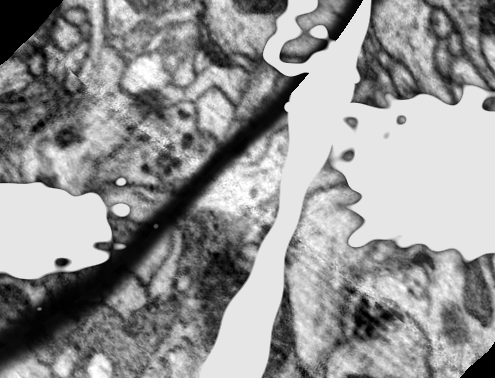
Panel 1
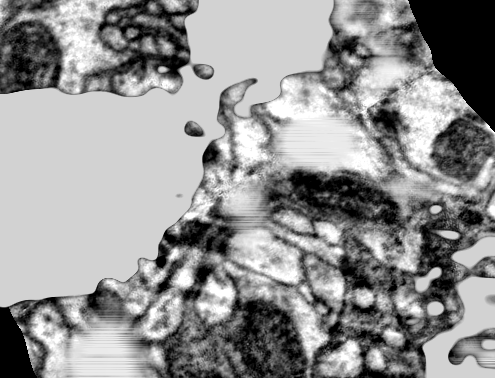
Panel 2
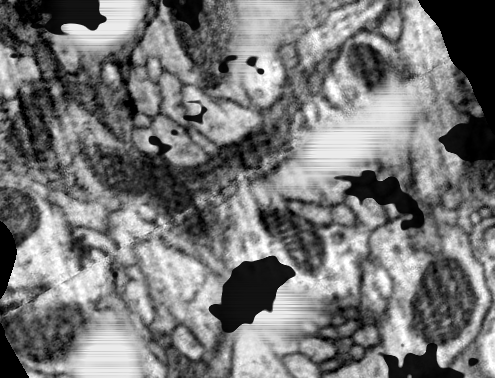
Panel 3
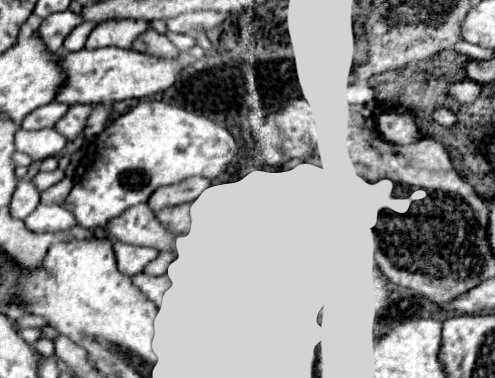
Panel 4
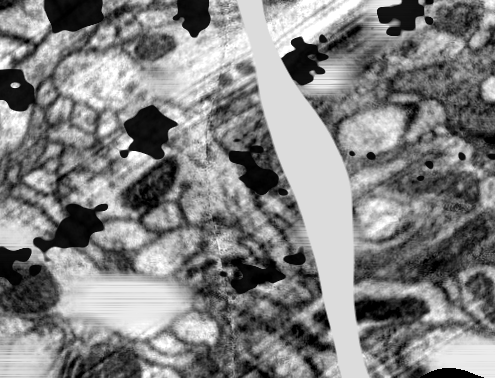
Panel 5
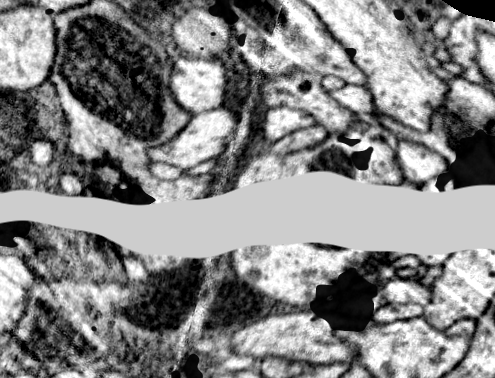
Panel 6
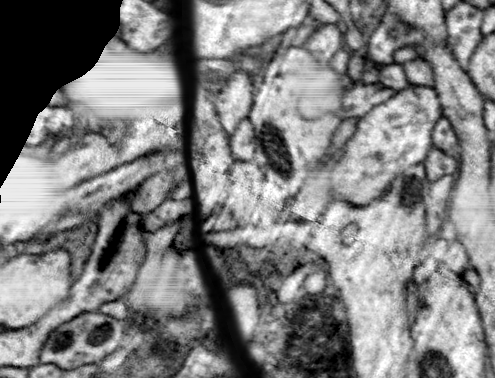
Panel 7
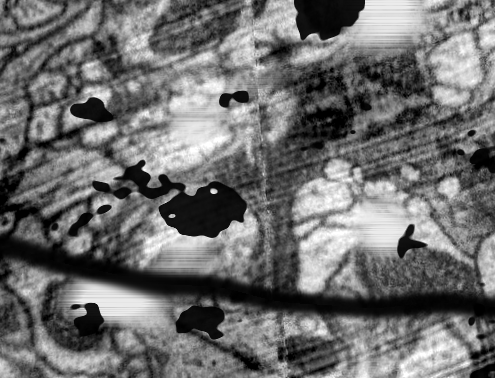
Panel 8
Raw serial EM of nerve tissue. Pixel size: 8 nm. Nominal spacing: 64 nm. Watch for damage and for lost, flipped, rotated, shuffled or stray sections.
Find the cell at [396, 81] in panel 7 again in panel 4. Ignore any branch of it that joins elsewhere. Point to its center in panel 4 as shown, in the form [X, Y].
[74, 123]

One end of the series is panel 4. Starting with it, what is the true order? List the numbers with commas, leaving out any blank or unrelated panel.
4, 6, 8, 3, 2, 1, 5, 7

